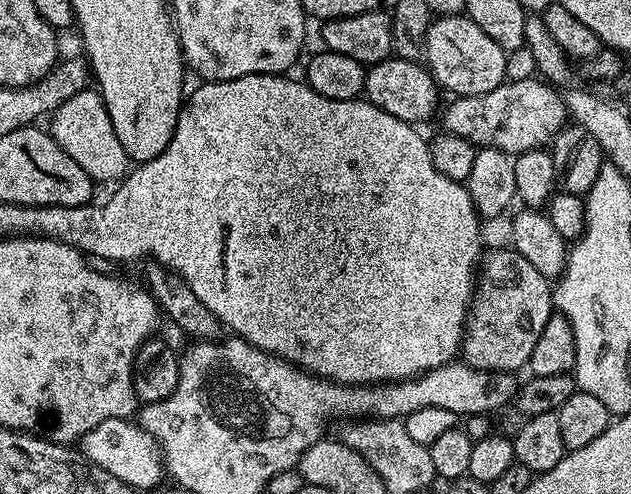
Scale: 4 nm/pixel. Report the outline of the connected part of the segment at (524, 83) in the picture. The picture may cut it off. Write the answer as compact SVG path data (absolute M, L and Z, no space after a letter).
M530 76L523 80L504 81L499 88L495 88L486 94L479 96L460 96L452 99L449 107L442 109L439 114L441 118L440 129L446 134L463 136L478 148L489 147L499 149L503 153L516 156L528 150L539 150L548 147L553 138L567 125L567 111L565 109L564 97L552 94L550 83L537 76Z

